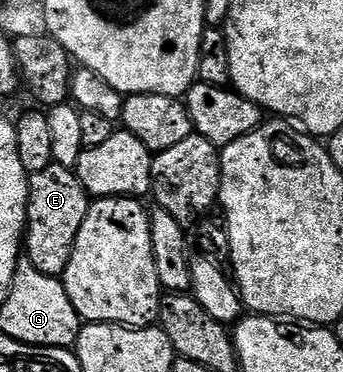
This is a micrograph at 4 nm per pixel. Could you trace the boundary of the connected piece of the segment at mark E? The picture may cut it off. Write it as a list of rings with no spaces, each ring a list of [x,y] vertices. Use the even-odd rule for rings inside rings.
[[[52,164],[41,172],[29,175],[29,203],[23,235],[23,254],[28,262],[39,268],[39,272],[52,278],[64,275],[71,260],[71,252],[75,248],[75,236],[79,236],[79,228],[83,228],[83,220],[87,220],[90,205],[91,195],[83,188],[83,184],[70,167]]]

